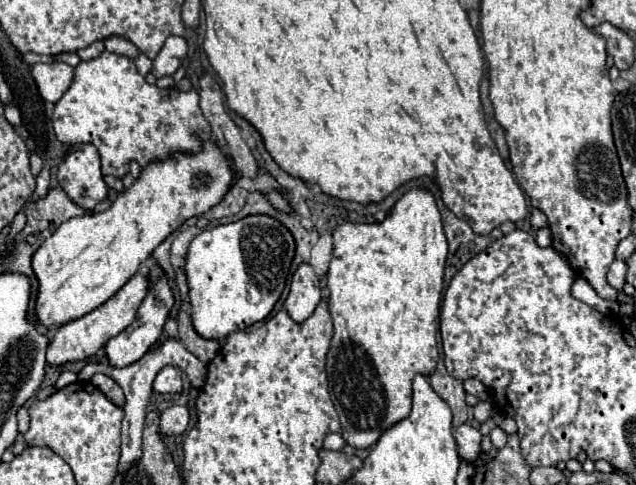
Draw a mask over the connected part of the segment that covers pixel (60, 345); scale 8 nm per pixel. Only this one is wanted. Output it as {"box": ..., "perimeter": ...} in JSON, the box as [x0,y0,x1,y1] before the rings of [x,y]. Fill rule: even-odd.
{"box":[47,273,149,365],"perimeter":[[[135,273],[111,299],[107,299],[103,305],[99,305],[97,309],[93,309],[91,313],[67,321],[65,325],[61,325],[51,341],[51,347],[47,349],[47,363],[49,365],[63,365],[67,361],[81,361],[87,359],[91,355],[95,355],[111,337],[119,335],[125,327],[131,325],[131,321],[135,319],[137,307],[141,305],[141,301],[145,299],[149,289],[149,277]]]}

